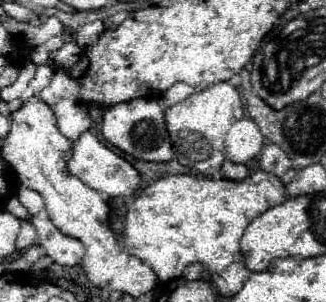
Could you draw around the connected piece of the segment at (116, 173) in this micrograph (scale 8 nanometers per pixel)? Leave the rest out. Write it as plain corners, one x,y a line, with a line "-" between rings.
85,130
73,144
73,152
71,158
67,162
67,170
77,176
83,184
87,184
89,188
109,194
109,196
131,196
135,194
135,190
139,188
139,172
137,168
127,162
125,158
117,156
113,150
109,150
107,146
103,146
97,136
89,130

